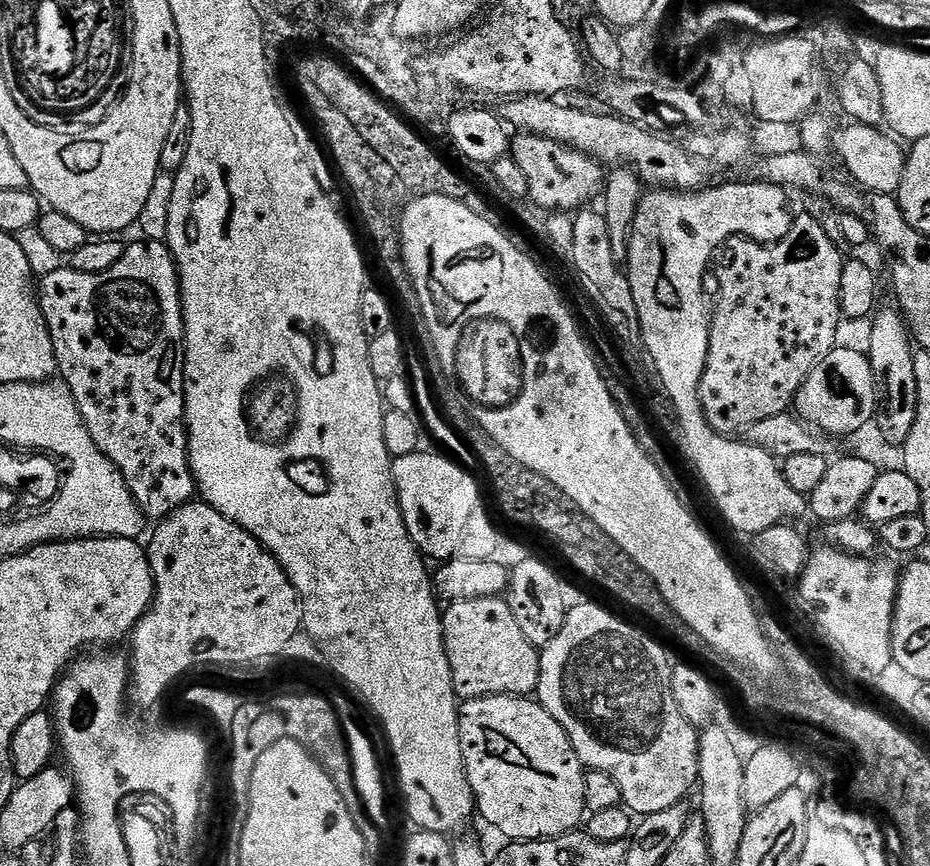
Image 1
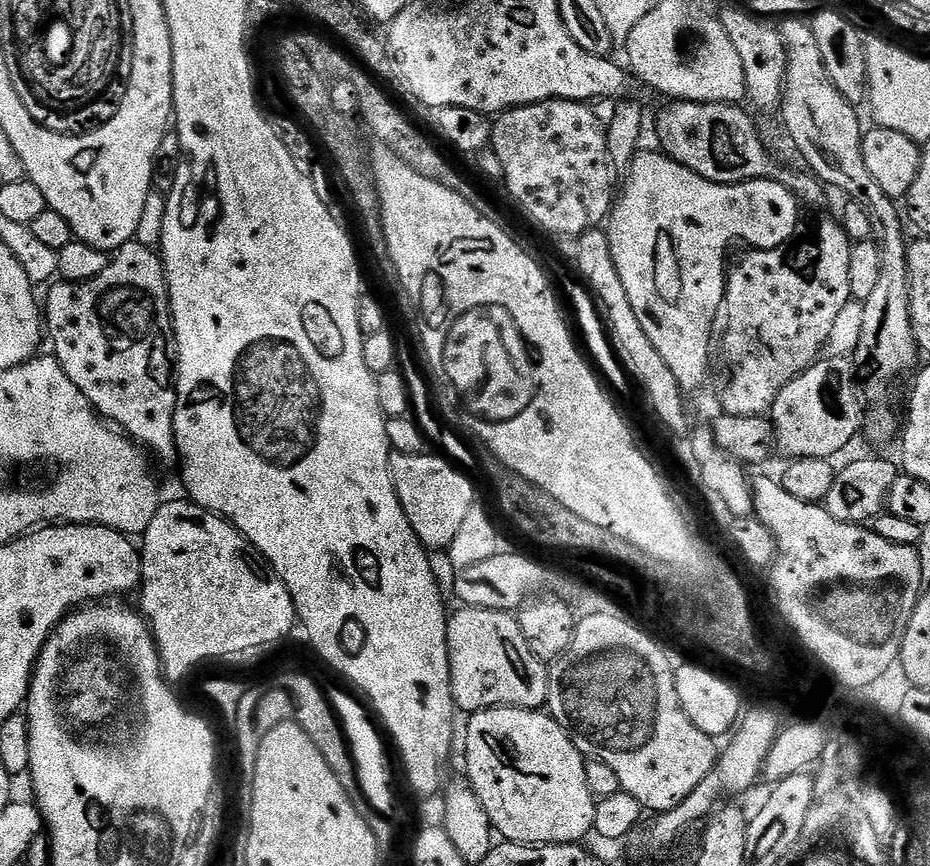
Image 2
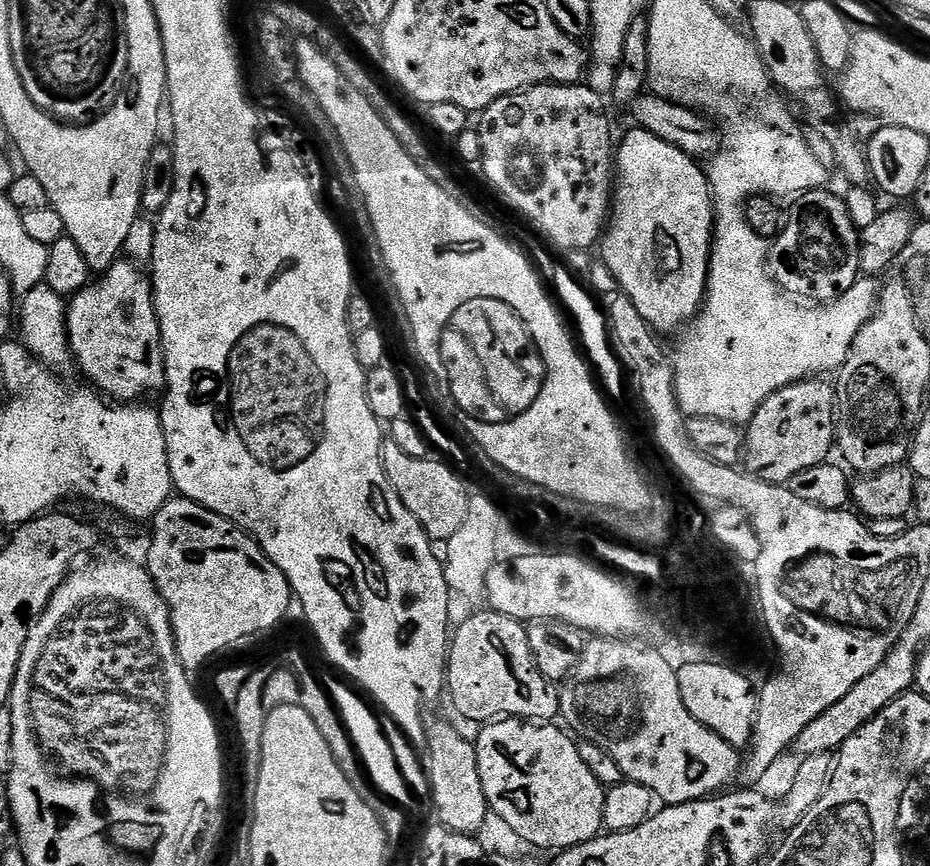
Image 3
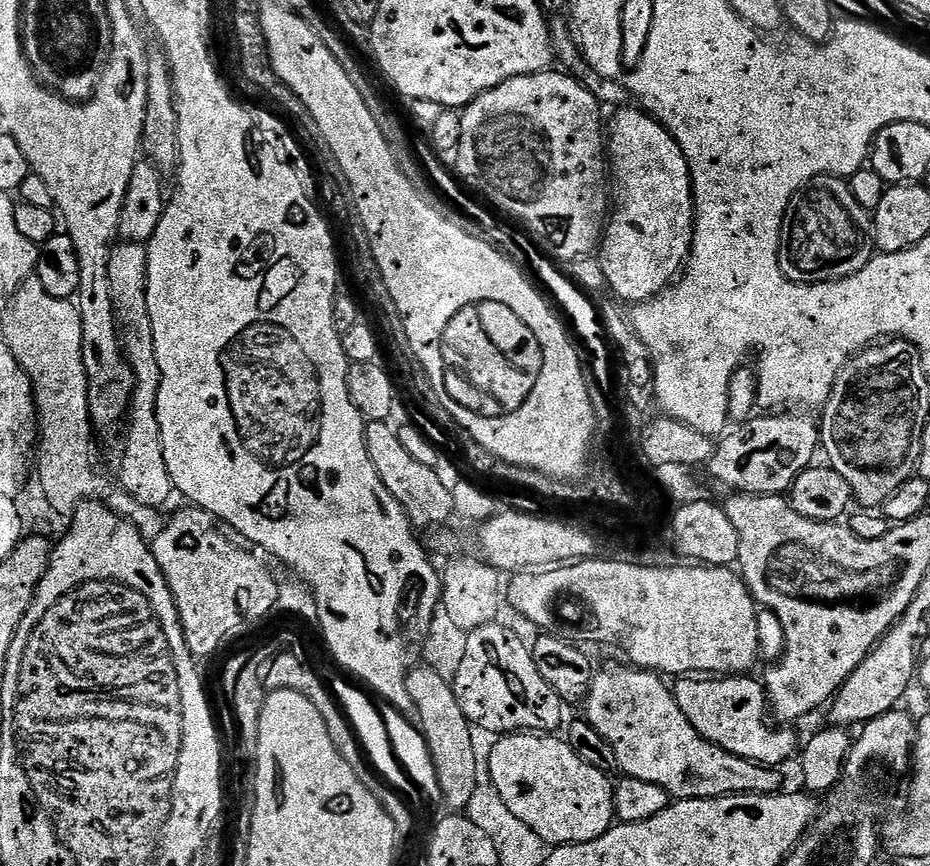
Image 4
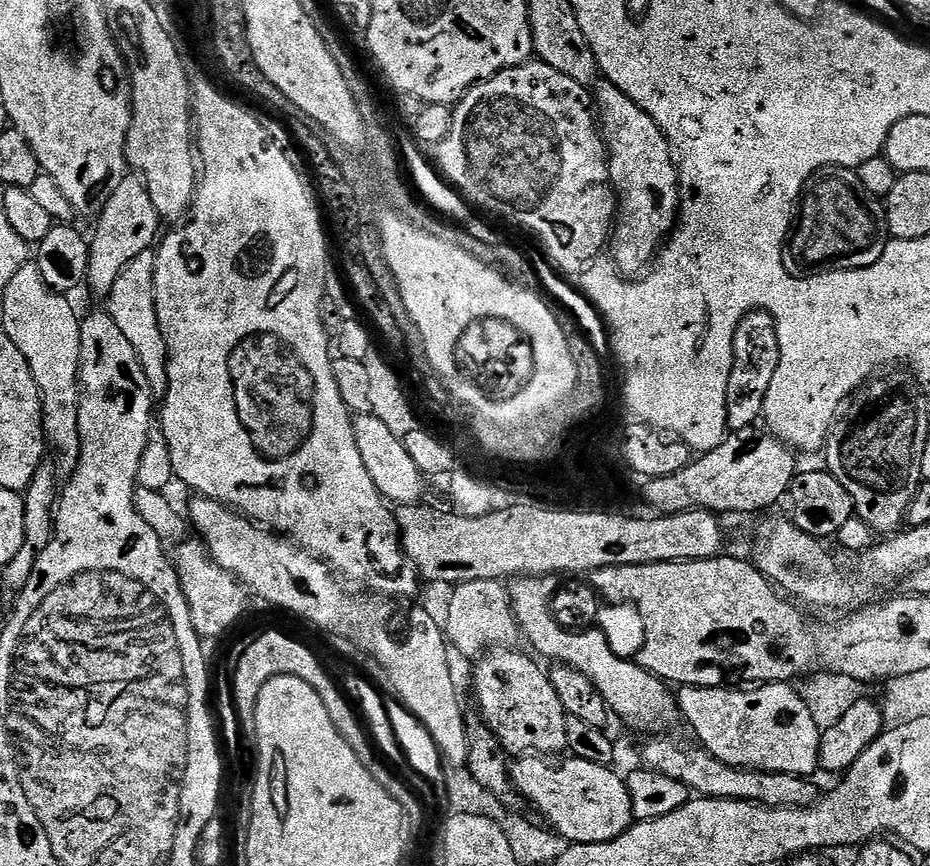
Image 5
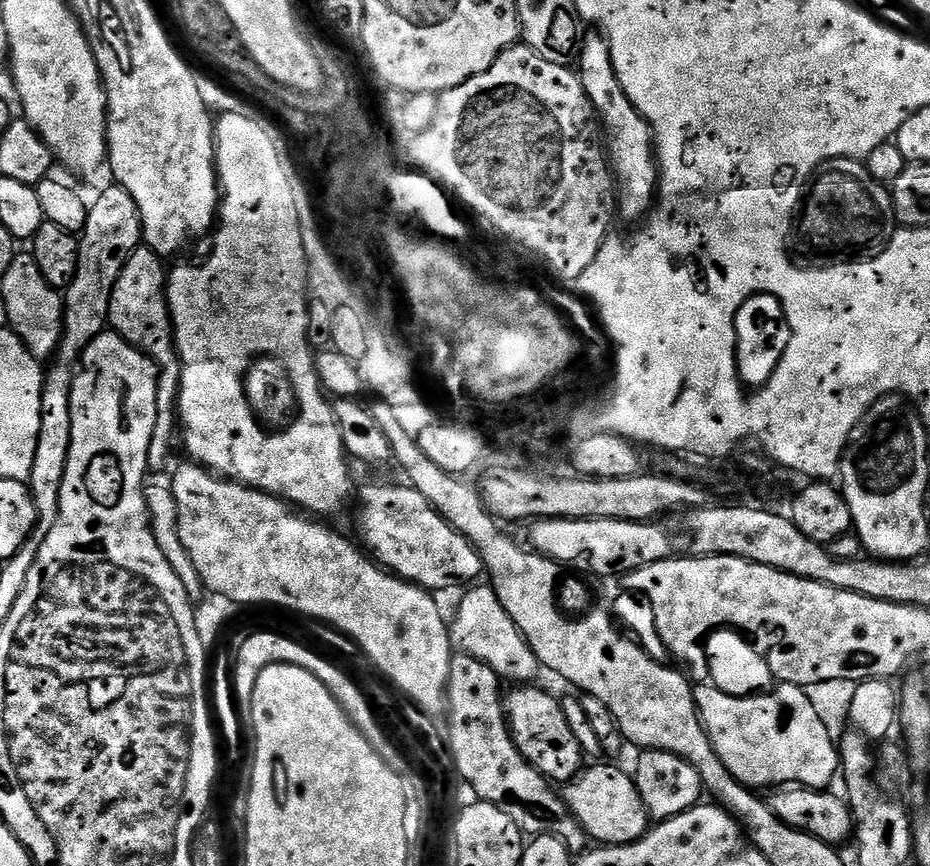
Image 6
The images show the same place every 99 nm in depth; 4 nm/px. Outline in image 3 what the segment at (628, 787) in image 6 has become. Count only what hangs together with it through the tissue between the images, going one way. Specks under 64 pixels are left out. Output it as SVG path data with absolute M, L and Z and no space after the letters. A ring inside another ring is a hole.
M501 718L485 723L481 727L484 729L474 736L478 774L482 778L482 790L486 790L490 812L502 818L515 834L524 838L536 850L573 848L595 840L604 828L605 785L600 784L598 778L590 774L586 762L582 762L582 754L578 754L576 749L577 741L563 727L560 729L556 726L552 722Z

